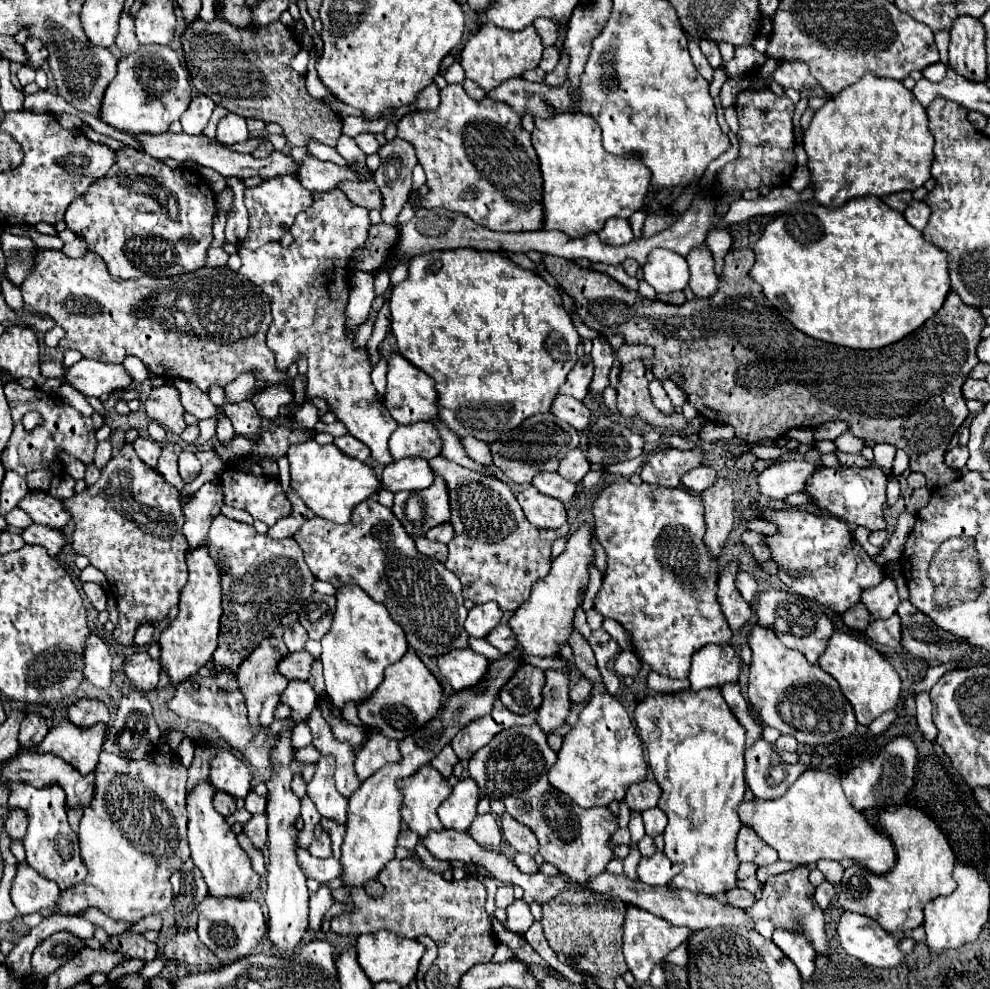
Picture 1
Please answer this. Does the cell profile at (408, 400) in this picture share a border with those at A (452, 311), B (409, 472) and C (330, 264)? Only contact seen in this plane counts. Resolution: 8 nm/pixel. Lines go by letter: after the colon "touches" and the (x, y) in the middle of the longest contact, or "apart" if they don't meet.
A: touches (427, 374)
B: apart
C: touches (389, 413)

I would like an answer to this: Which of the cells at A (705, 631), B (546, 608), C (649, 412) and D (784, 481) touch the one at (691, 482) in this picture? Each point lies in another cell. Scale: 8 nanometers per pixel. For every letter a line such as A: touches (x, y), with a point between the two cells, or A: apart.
A: touches (690, 491)
B: apart
C: apart
D: apart

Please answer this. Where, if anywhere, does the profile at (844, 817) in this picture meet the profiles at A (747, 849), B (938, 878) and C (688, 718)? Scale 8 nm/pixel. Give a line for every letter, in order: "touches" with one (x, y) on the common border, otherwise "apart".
A: touches (762, 840)
B: touches (895, 857)
C: touches (738, 814)

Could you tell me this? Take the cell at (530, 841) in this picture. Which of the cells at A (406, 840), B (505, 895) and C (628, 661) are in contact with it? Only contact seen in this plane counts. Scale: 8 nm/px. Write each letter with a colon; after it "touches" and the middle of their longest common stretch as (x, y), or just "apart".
A: apart
B: apart
C: apart

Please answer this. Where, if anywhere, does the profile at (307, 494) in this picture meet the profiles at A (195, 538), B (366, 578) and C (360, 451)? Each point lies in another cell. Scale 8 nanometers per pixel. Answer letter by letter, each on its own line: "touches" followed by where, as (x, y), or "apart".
A: apart
B: touches (339, 523)
C: touches (346, 453)

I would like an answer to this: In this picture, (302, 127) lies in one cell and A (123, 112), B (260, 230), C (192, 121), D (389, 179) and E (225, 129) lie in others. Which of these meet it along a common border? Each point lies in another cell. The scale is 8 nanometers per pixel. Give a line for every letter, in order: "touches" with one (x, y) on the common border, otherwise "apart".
A: touches (189, 75)
B: apart
C: touches (207, 95)
D: apart
E: touches (237, 114)

